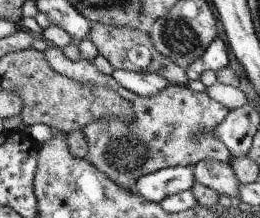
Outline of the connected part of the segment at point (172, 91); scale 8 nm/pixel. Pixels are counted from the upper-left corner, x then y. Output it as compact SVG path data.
M54 45L43 53L54 72L68 76L76 82L92 82L98 86L114 88L116 94L120 94L132 104L134 122L130 124L97 120L82 128L88 142L87 159L120 188L128 188L135 192L136 180L140 176L166 167L180 165L192 168L204 159L231 162L230 150L214 134L214 128L228 116L231 110L212 100L206 91L196 92L188 86L169 84L156 96L144 97L120 86L112 75L100 72L97 61L87 59L72 61L66 58L63 49Z

